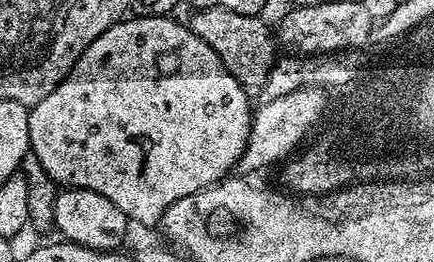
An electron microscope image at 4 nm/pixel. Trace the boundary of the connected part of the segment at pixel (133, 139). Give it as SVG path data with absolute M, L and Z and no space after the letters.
M127 17L121 22L112 24L108 32L100 32L88 48L84 48L82 55L76 60L76 64L68 72L68 76L40 104L29 107L30 115L28 116L28 136L30 137L30 149L40 160L44 172L55 184L62 188L84 188L92 192L100 192L100 196L112 200L120 212L124 212L131 223L139 222L142 226L157 227L161 223L164 212L176 200L181 200L183 196L192 196L192 192L200 192L204 188L213 186L225 179L226 174L233 166L239 165L244 151L246 151L246 142L250 138L250 126L252 123L252 105L247 87L242 86L224 68L220 56L200 36L191 32L189 25L173 22L173 17L165 18L135 18Z

